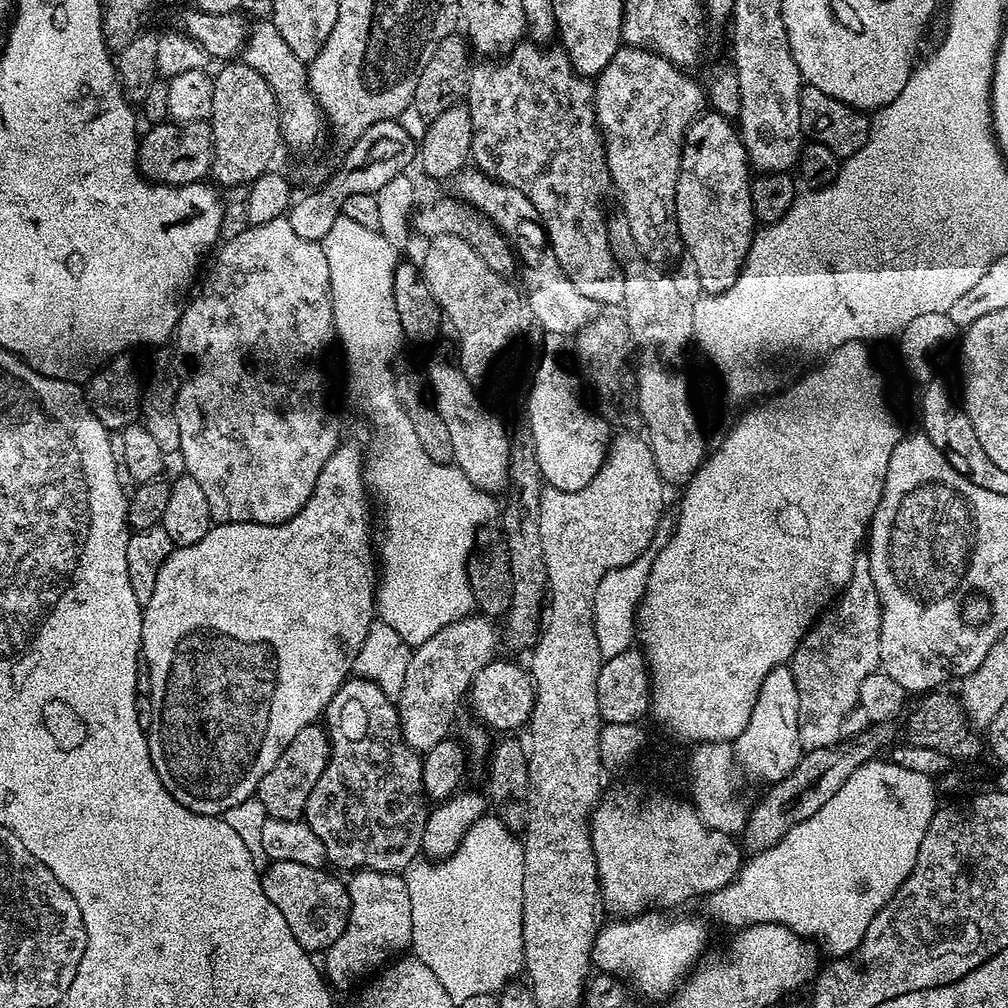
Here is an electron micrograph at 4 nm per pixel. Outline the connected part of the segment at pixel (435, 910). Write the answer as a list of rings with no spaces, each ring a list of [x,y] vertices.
[[[485,814],[466,830],[451,856],[439,862],[417,858],[408,865],[406,879],[410,906],[414,910],[414,934],[411,951],[426,962],[442,982],[453,1005],[478,994],[499,993],[505,984],[521,975],[524,966],[522,934],[522,882],[524,881],[524,845],[517,833],[507,828],[495,814]]]

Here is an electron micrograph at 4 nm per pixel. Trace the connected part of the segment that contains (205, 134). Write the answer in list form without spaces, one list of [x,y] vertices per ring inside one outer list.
[[[208,120],[177,124],[156,124],[148,133],[141,135],[136,148],[136,165],[140,167],[140,174],[145,180],[153,184],[199,184],[209,175],[212,168],[212,125]]]

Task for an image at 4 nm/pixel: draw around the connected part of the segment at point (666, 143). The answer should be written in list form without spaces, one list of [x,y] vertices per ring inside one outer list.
[[[621,46],[616,49],[615,54],[609,58],[608,64],[600,71],[599,76],[594,80],[594,111],[596,114],[596,126],[600,130],[602,137],[602,156],[608,160],[608,172],[612,175],[612,180],[616,183],[616,188],[620,191],[620,196],[624,199],[623,215],[627,216],[630,224],[630,230],[633,232],[633,238],[636,247],[641,253],[647,256],[652,262],[660,262],[664,256],[664,239],[668,236],[668,228],[670,232],[670,213],[673,211],[676,202],[676,187],[678,186],[678,178],[680,177],[680,159],[682,158],[682,150],[684,149],[684,136],[688,132],[688,128],[696,121],[697,116],[701,115],[706,108],[706,92],[700,89],[700,84],[696,80],[688,77],[689,73],[685,69],[671,64],[665,56],[641,46]]]

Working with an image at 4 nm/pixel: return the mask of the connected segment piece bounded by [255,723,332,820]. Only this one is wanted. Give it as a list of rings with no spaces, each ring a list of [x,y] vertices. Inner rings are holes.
[[[319,723],[307,724],[298,734],[294,734],[294,742],[282,750],[282,758],[274,762],[274,770],[262,778],[256,787],[255,799],[262,802],[262,806],[269,816],[283,820],[298,820],[304,815],[304,807],[310,798],[310,790],[318,786],[318,778],[328,765],[328,755],[332,753],[327,731]]]

